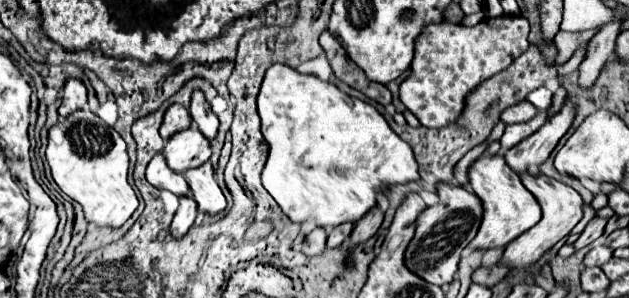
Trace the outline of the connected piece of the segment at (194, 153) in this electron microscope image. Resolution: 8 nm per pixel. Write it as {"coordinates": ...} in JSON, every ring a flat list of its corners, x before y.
{"coordinates":[[196,128,182,130,170,138,162,154,168,160,168,166,176,172,184,172,190,168,196,168,210,160,212,150,210,150,210,140,202,136]]}

